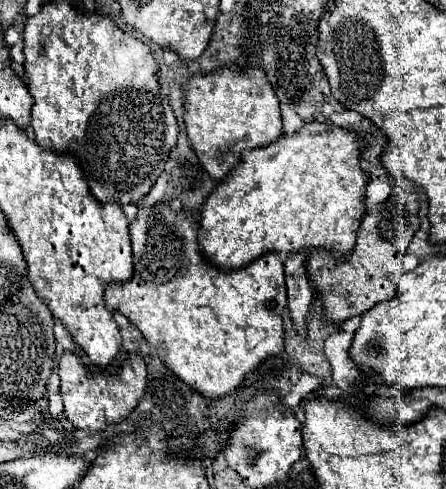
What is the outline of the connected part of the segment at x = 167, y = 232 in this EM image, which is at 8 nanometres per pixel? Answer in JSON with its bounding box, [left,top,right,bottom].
[105,204,287,402]

